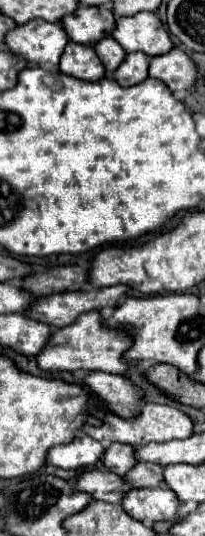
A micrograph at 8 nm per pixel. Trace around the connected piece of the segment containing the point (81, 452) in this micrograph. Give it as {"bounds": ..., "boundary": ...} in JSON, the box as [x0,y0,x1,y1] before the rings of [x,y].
{"bounds":[48,434,104,470],"boundary":[[[78,434],[70,444],[52,446],[52,450],[48,452],[48,462],[64,470],[76,470],[96,464],[102,458],[102,454],[104,448],[98,440],[86,434]]]}

